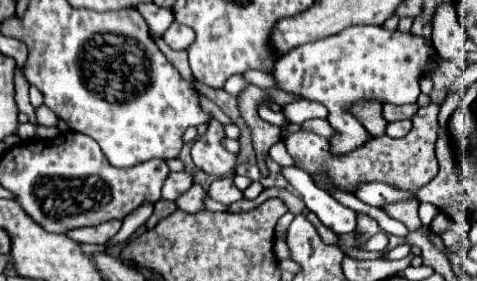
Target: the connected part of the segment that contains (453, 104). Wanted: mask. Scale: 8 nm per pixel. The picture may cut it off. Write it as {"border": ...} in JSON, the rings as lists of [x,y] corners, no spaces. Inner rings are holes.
{"border":[[[448,94],[444,103],[440,106],[439,114],[438,114],[438,122],[441,128],[445,128],[447,126],[447,120],[449,120],[451,114],[455,108],[457,108],[457,104],[459,104],[459,96],[456,94]]]}

